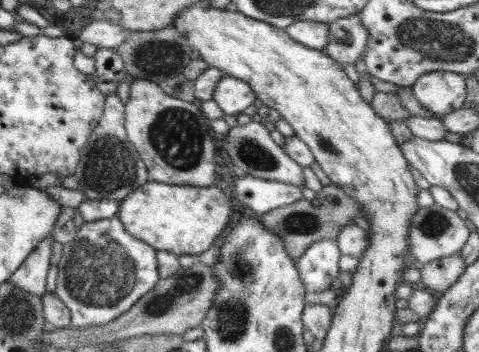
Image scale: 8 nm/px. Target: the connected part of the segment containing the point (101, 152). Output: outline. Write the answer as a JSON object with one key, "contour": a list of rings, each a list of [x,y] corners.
{"contour":[[[117,93],[105,97],[105,106],[98,125],[88,138],[86,145],[80,152],[80,161],[74,170],[74,177],[78,179],[78,191],[92,199],[123,200],[134,188],[150,181],[150,173],[144,165],[143,159],[130,143],[125,128],[125,104]]]}

